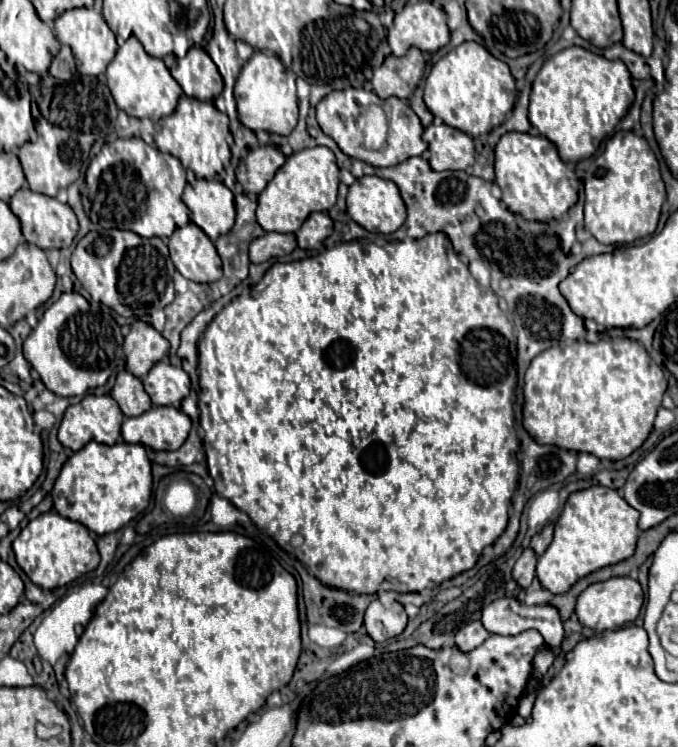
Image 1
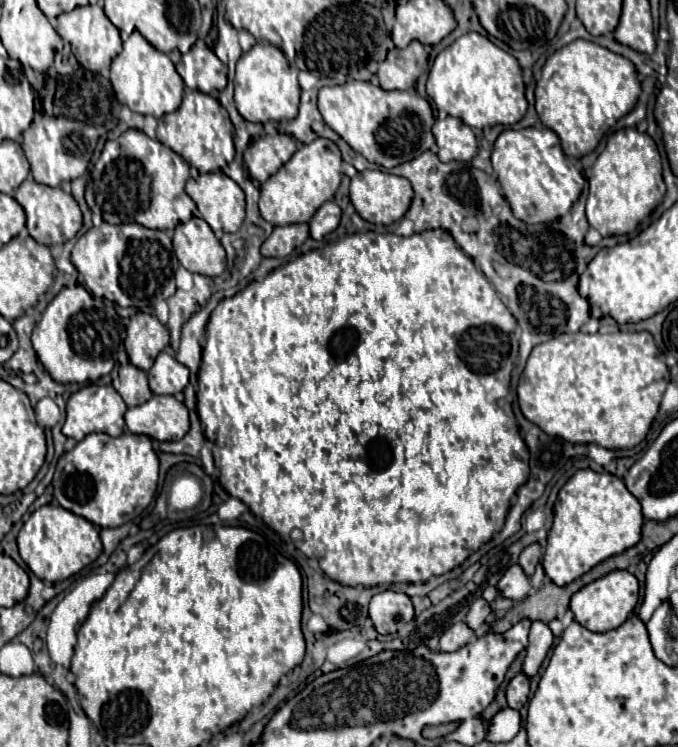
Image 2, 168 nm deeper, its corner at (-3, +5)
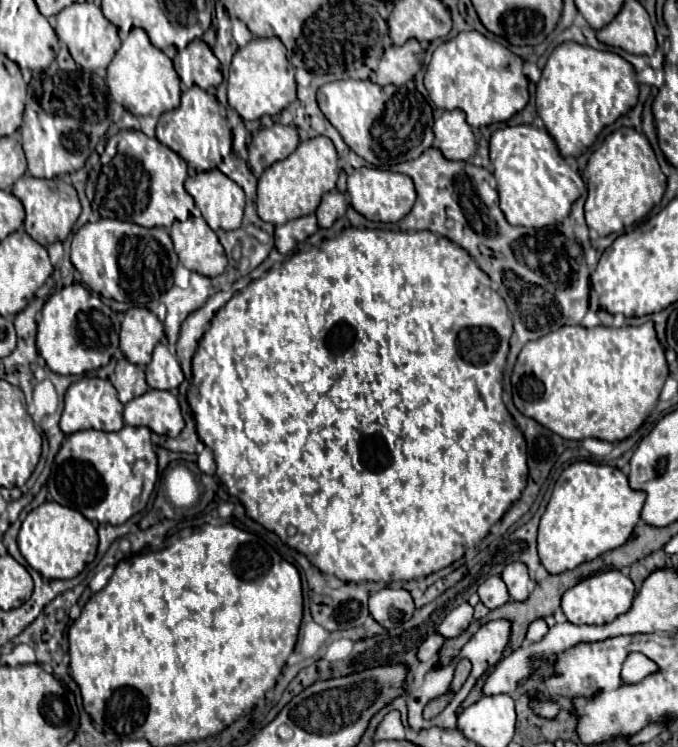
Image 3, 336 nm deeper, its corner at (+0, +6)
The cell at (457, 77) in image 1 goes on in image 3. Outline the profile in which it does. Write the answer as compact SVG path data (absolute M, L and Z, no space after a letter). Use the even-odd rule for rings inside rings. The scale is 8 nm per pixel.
M461 31L457 37L441 43L425 73L425 89L433 103L441 109L463 109L471 127L511 119L529 101L527 85L523 59L479 31Z

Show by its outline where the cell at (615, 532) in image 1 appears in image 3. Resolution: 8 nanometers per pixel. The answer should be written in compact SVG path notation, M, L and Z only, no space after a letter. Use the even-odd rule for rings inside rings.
M579 461L569 465L557 479L553 487L551 501L541 517L539 523L539 557L541 563L549 573L563 573L569 569L575 569L577 565L591 561L593 557L615 549L617 545L623 545L629 539L629 533L633 533L635 523L639 521L641 505L645 501L645 493L631 489L627 475L611 465L597 465L591 461Z

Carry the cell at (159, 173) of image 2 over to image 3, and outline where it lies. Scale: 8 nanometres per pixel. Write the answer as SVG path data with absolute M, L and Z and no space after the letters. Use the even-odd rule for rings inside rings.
M121 131L117 155L111 159L109 169L101 171L95 189L101 217L131 221L141 227L171 227L173 221L191 213L193 199L183 189L187 179L187 163L157 139L147 137L143 131Z

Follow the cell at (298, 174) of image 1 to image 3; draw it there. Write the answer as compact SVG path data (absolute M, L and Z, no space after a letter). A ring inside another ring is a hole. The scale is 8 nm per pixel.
M313 137L309 141L301 141L299 147L283 161L273 163L259 177L257 183L257 213L263 221L273 225L283 225L291 219L315 213L321 197L331 191L339 177L337 151L329 137Z

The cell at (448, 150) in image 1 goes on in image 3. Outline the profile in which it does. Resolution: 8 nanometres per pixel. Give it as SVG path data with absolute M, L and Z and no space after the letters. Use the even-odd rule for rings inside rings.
M461 109L445 111L433 125L435 147L453 161L469 161L475 155L475 135Z

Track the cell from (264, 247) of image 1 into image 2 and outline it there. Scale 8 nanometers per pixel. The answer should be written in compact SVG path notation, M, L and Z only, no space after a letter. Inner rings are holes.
M308 224L278 226L278 228L274 228L272 234L264 240L260 252L262 252L262 256L282 258L282 256L288 256L294 248L302 246L306 238L308 238Z

